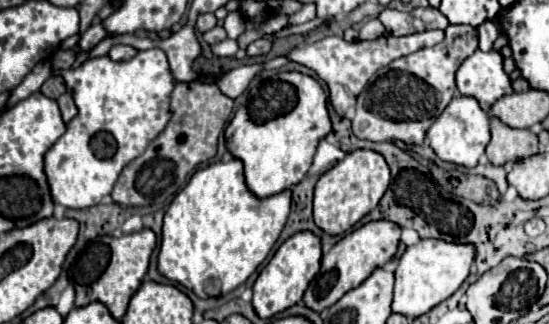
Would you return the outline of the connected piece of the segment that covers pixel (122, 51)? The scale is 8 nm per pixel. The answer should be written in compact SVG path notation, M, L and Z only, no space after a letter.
M112 46L110 48L110 58L112 60L128 60L136 54L136 48L132 46Z

